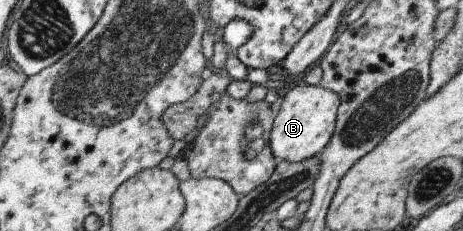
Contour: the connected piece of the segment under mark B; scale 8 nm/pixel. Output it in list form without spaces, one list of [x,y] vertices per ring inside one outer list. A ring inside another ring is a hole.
[[[300,82],[282,95],[273,115],[269,147],[276,161],[300,162],[319,155],[330,141],[340,101],[336,93]]]

